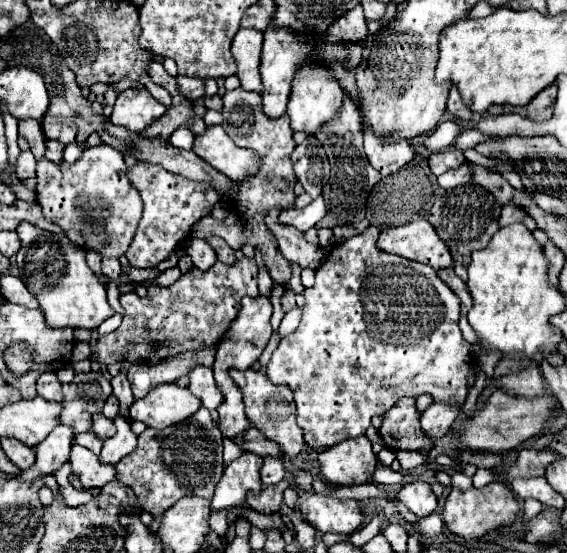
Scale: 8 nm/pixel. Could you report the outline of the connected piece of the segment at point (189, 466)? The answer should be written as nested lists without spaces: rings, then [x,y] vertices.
[[[202,406],[194,416],[176,426],[142,432],[138,436],[136,450],[124,456],[116,466],[116,480],[136,492],[142,510],[150,512],[152,518],[160,518],[184,496],[200,496],[212,500],[212,492],[224,472],[222,432],[210,418],[210,412]]]

